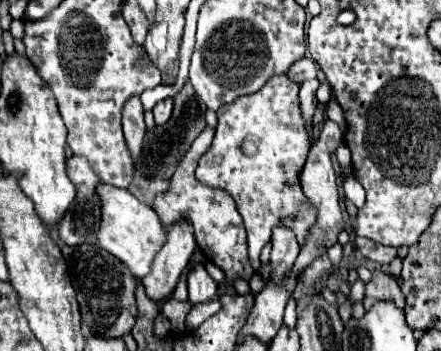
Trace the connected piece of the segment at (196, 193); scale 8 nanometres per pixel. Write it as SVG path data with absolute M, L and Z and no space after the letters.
M206 126L202 130L202 134L192 142L190 150L178 162L178 168L176 168L172 182L170 182L170 190L154 200L154 212L160 216L162 224L174 224L180 218L188 218L194 226L194 238L196 238L198 248L204 252L204 256L210 262L214 262L218 268L224 270L226 282L232 284L232 280L238 278L238 276L244 278L244 280L250 280L254 270L252 270L250 260L248 260L244 222L242 222L242 216L236 210L232 196L226 190L210 188L206 184L198 182L196 176L194 176L198 160L210 148L212 138L214 138L214 128Z

